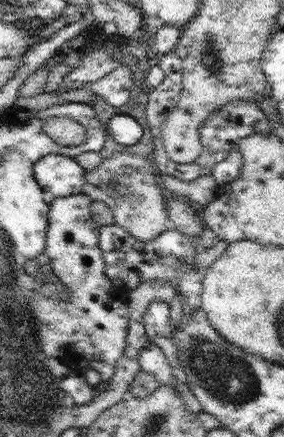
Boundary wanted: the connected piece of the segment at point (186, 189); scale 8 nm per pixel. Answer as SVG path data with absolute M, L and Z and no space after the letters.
M160 174L160 187L166 194L186 197L205 207L217 197L220 187L215 183L213 175L202 175L192 181L182 181L172 175Z

